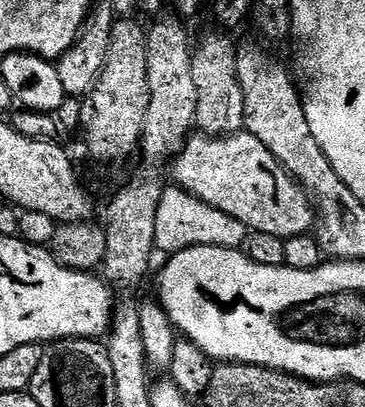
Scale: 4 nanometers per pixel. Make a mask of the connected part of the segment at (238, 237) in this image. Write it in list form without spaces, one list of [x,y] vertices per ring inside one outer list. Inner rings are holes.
[[[170,185],[165,188],[162,199],[159,201],[157,226],[155,228],[155,243],[159,252],[166,251],[171,255],[179,253],[190,246],[221,246],[223,249],[241,248],[247,240],[248,230],[245,225],[210,207],[205,201],[188,193],[180,186]]]

